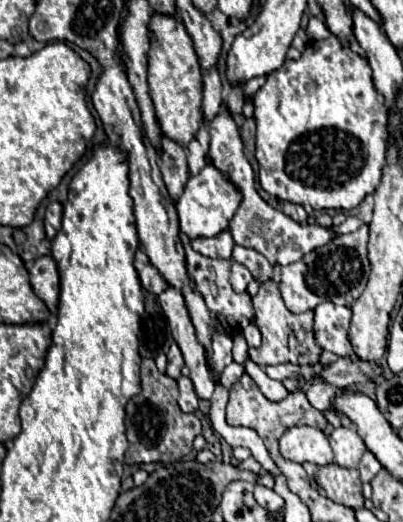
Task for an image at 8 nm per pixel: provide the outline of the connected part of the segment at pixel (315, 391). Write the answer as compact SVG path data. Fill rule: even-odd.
M314 383L314 385L306 391L306 397L308 397L310 405L316 407L316 409L320 409L320 411L324 411L324 409L334 409L332 403L330 403L330 399L332 399L334 395L336 395L336 389L330 387L330 385L326 385L326 383Z

